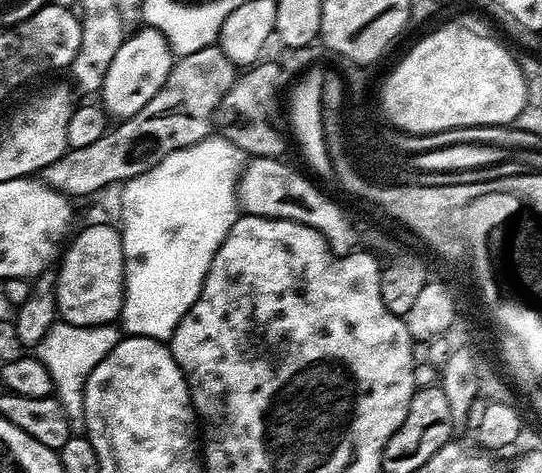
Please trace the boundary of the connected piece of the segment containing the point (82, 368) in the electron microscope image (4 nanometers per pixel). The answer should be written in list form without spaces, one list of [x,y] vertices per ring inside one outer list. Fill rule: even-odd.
[[[57,320],[36,347],[36,356],[51,372],[53,391],[67,416],[71,435],[80,436],[86,432],[85,380],[90,372],[113,350],[119,339],[119,329],[111,323],[100,326],[82,326],[70,325],[69,322]]]

